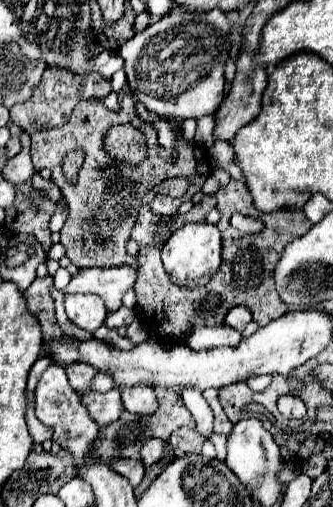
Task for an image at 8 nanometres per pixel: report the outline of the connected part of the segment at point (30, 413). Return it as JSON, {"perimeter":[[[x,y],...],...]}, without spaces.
{"perimeter":[[[33,405],[27,407],[27,427],[29,427],[29,433],[31,433],[31,437],[33,437],[35,443],[43,443],[43,441],[51,439],[51,435],[53,435],[53,433],[51,433],[51,427],[43,425],[43,423],[35,417],[35,407],[33,407]]]}

